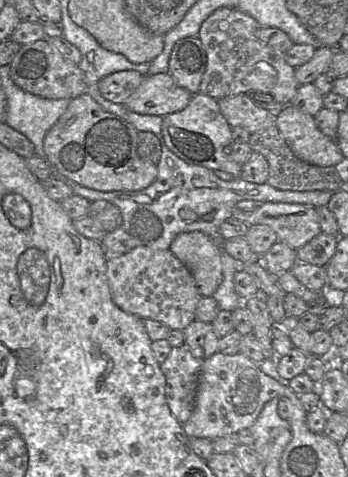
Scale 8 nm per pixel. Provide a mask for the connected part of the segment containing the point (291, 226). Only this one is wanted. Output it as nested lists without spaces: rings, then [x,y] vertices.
[[[262,203],[251,212],[234,208],[233,217],[246,225],[267,225],[282,242],[297,250],[321,231],[315,207],[290,203]]]

